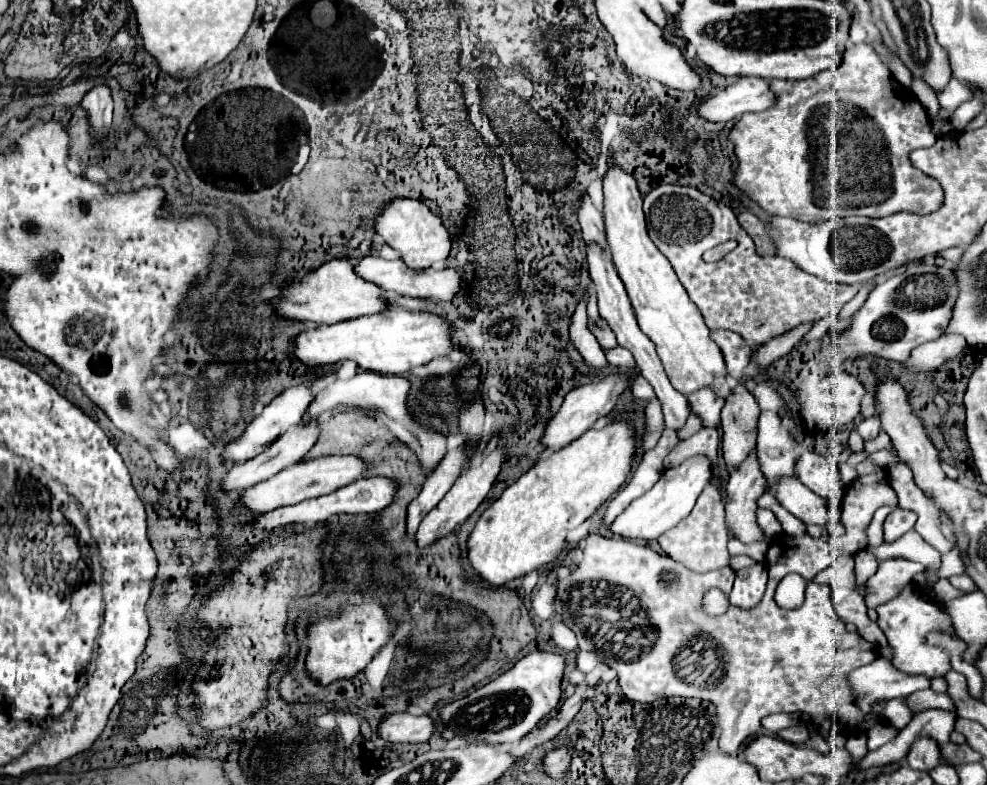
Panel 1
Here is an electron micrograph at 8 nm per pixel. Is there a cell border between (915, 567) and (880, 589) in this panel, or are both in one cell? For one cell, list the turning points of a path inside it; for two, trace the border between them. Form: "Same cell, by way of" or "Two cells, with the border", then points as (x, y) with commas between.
Same cell, by way of (898, 579)

